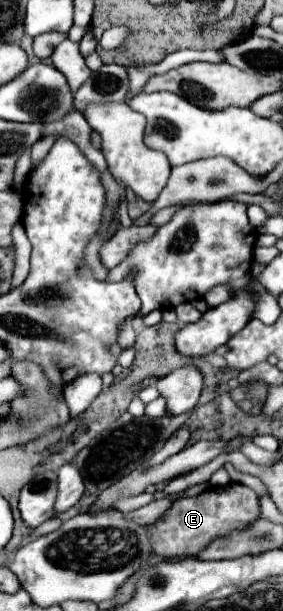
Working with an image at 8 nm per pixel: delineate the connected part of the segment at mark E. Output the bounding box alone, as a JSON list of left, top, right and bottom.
[146,483,260,557]

